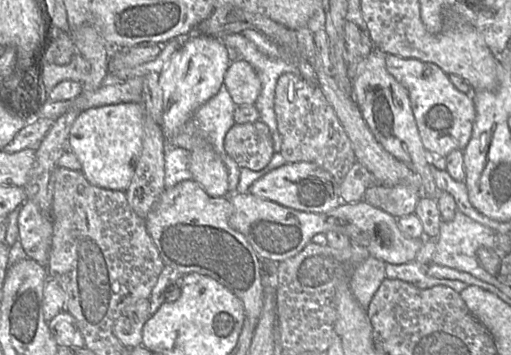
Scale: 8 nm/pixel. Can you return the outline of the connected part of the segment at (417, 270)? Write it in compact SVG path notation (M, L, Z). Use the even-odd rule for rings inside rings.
M415 260L406 264L386 264L385 274L387 279L402 280L422 289L445 285L460 293L468 286L459 280L432 277L428 275L427 266L421 265Z

